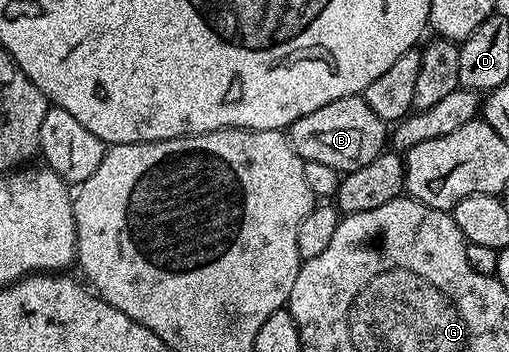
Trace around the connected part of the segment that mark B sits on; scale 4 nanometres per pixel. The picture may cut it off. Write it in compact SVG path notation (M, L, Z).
M356 95L333 99L333 103L325 103L325 107L309 111L309 115L301 115L286 134L301 160L325 163L325 167L333 167L342 175L365 167L365 163L373 163L373 159L384 152L389 141L389 125L370 110L362 95Z

